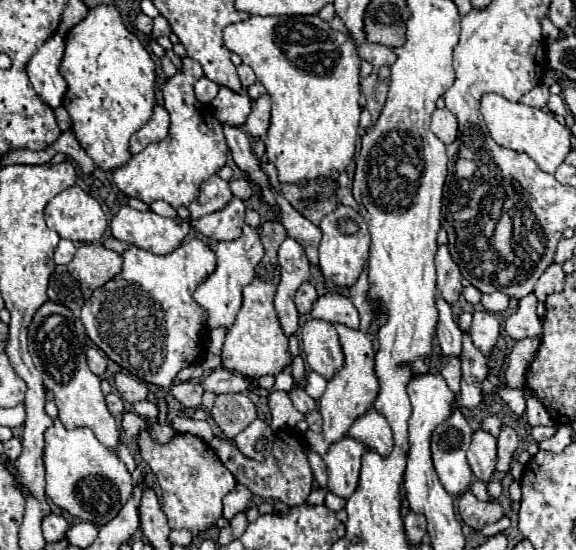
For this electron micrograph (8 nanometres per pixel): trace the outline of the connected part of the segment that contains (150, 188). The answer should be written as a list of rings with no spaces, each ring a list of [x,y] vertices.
[[[189,56],[183,58],[183,70],[169,78],[163,86],[165,108],[171,116],[169,136],[157,144],[149,144],[139,154],[135,154],[127,166],[113,172],[117,188],[129,196],[139,198],[147,204],[163,200],[173,208],[189,206],[197,194],[203,180],[217,174],[227,160],[227,142],[223,136],[221,122],[213,118],[209,106],[197,102],[193,84],[197,82],[197,62]]]

